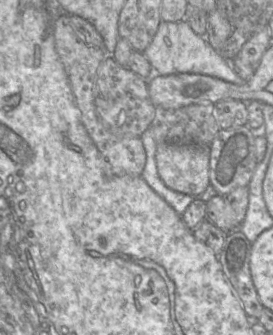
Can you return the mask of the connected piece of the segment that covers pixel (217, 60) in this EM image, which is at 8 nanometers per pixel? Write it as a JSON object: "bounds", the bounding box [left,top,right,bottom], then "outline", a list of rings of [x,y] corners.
{"bounds":[142,20,245,85],"outline":[[[161,20],[153,40],[142,53],[159,75],[191,73],[208,75],[237,85],[245,83],[234,71],[233,61],[232,63],[226,61],[212,48],[206,38],[197,35],[185,20],[178,22]]]}

